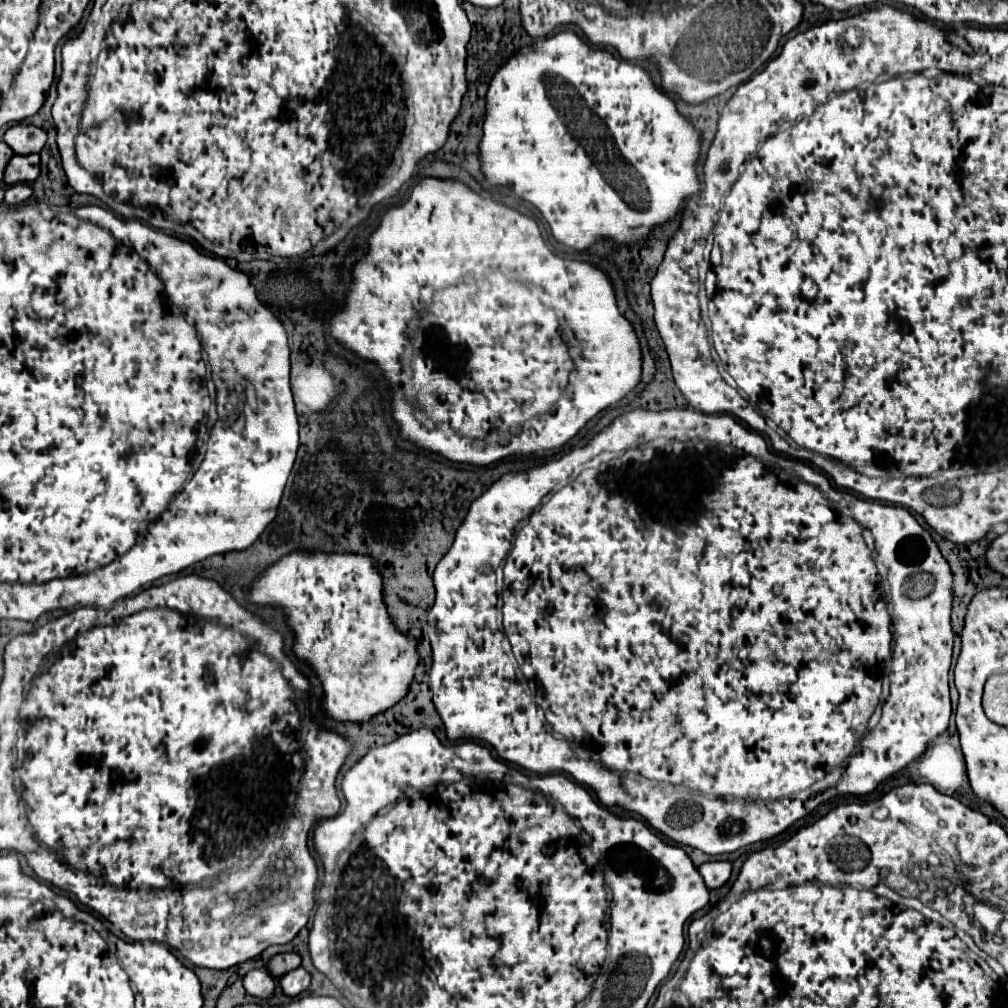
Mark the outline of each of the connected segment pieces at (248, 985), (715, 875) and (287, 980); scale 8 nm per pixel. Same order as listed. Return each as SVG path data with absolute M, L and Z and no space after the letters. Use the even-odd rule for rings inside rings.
M265 970L247 972L245 978L243 978L243 986L251 996L261 998L261 1000L267 1000L275 994L275 982Z
M723 860L705 862L703 866L699 866L699 874L703 876L707 888L721 888L731 876L731 864Z
M295 968L295 970L287 972L283 978L279 978L279 986L281 986L283 994L289 998L295 998L301 992L305 992L309 988L309 982L311 982L311 976L303 968Z

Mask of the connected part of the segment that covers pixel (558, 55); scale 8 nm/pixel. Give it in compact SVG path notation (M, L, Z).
M563 30L547 40L539 40L535 46L521 48L493 76L487 92L487 118L483 124L483 138L479 148L481 148L481 166L489 182L509 184L517 196L535 204L537 210L543 214L543 218L549 222L557 242L563 242L575 250L587 250L597 238L603 236L613 238L617 244L629 244L641 240L651 232L653 226L671 220L679 204L687 196L699 190L699 180L695 174L699 142L701 142L701 134L677 112L675 102L651 82L651 78L647 76L645 70L641 70L641 66L615 58L609 52L595 50L587 42L583 42L573 30Z

